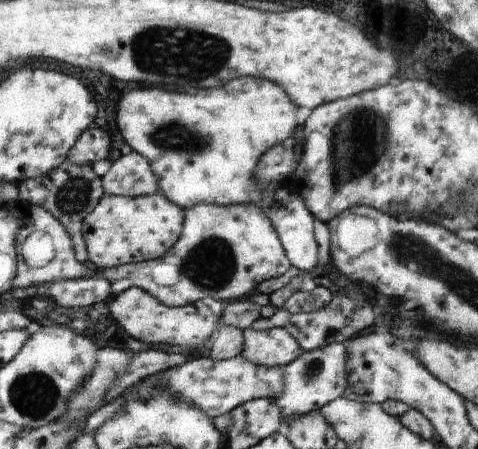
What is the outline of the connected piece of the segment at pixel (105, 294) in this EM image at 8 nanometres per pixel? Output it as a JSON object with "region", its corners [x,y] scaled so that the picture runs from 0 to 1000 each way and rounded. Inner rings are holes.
{"region":[[[201,615],[115,628],[105,641],[105,664],[134,684],[201,686],[197,677],[209,677],[215,686],[234,661],[230,635],[228,624]]]}

